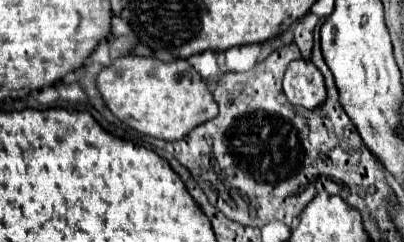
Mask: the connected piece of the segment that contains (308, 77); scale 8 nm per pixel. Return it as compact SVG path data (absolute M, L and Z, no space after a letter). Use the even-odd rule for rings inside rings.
M293 60L283 78L283 92L287 100L301 108L317 108L327 100L323 74L313 62Z

